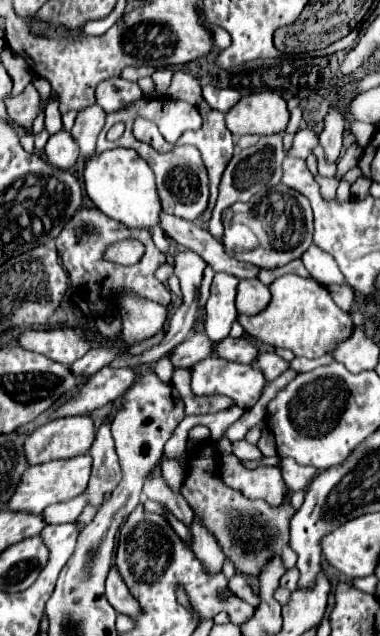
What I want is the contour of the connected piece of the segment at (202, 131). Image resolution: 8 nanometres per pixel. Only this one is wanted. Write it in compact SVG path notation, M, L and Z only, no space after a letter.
M201 100L201 104L197 104L197 110L203 116L203 126L197 132L185 132L177 144L179 146L183 146L183 144L195 146L201 152L201 158L203 158L205 168L209 172L211 198L209 198L209 208L203 214L203 220L207 222L211 218L211 210L215 206L217 186L219 186L221 174L233 156L235 144L233 144L231 132L225 128L225 122L223 122L225 114L223 112L209 108L209 104L203 100Z

